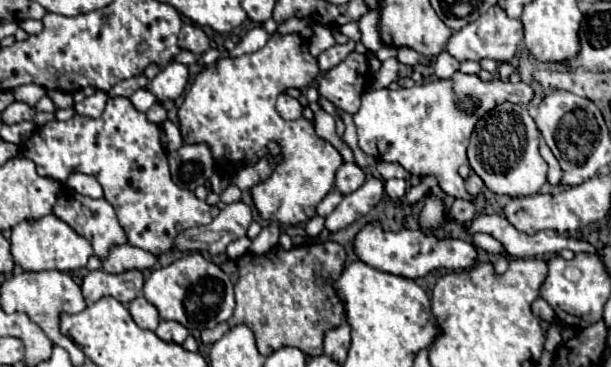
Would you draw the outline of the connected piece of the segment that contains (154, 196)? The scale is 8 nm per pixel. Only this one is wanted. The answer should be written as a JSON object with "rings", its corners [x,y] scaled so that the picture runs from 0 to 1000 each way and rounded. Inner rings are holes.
{"rings":[[[190,264],[173,281],[170,308],[160,324],[121,313],[111,330],[82,330],[56,357],[49,384],[39,390],[36,422],[59,444],[59,466],[69,482],[82,482],[88,493],[105,493],[115,471],[131,466],[141,477],[151,477],[160,488],[160,499],[170,515],[173,548],[190,569],[193,602],[206,635],[206,651],[213,668],[229,673],[249,695],[265,695],[285,673],[285,657],[295,635],[304,624],[314,624],[321,613],[340,613],[347,602],[344,591],[344,559],[337,548],[327,548],[314,520],[295,515],[275,460],[275,428],[272,406],[262,379],[262,346],[239,324],[236,308],[223,302],[219,286],[203,270]]]}

